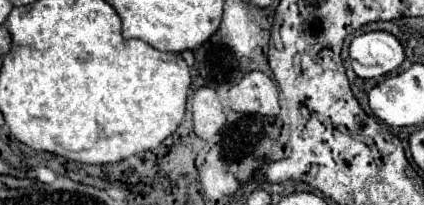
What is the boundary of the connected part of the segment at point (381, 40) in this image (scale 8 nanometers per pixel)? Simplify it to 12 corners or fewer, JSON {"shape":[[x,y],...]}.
{"shape":[[370,31],[352,39],[358,77],[382,77],[402,65],[394,35]]}

